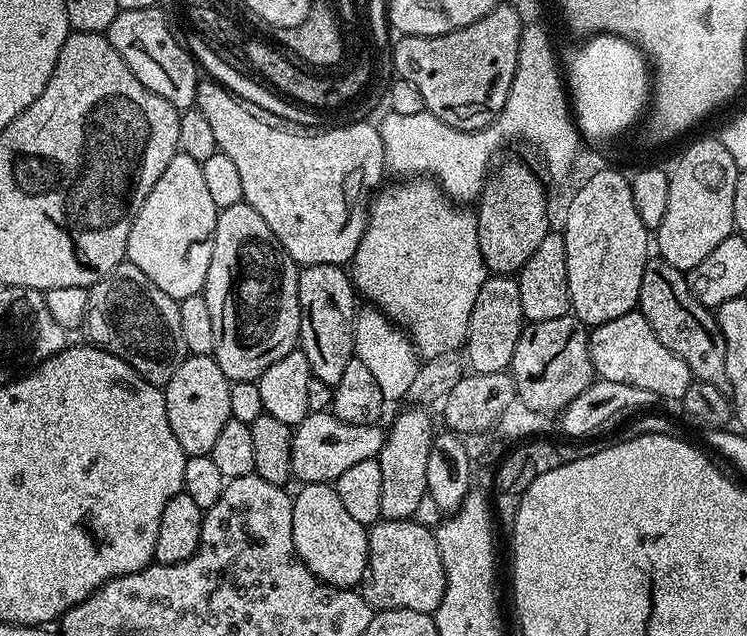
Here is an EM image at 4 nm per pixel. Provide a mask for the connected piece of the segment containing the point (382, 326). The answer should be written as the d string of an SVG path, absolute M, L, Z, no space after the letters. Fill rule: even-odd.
M365 307L357 311L352 326L352 350L355 359L369 368L370 374L378 381L378 390L382 390L385 401L404 400L416 377L418 353L412 347L407 332L398 324L393 324L379 308Z

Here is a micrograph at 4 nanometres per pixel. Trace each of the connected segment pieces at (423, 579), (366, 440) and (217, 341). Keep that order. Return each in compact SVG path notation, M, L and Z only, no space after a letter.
M419 519L376 521L368 528L368 570L362 584L362 594L373 609L397 608L398 610L418 610L435 613L442 602L442 594L446 590L446 570L442 566L442 554L438 550L436 533L430 527L419 524Z
M309 412L307 418L295 425L292 434L292 475L301 485L332 484L350 466L379 457L384 445L385 429L379 423L351 424L342 422L327 412Z
M243 202L234 206L226 206L219 209L216 214L216 233L212 235L212 257L210 258L210 270L206 274L204 283L203 296L206 298L206 306L210 306L210 319L214 322L214 350L212 356L218 362L222 374L226 374L229 382L237 380L254 380L259 381L260 375L263 374L278 358L286 358L286 354L297 351L300 342L300 303L298 302L298 278L300 277L298 265L295 260L286 254L286 250L278 242L274 230L262 222L262 214L254 210Z

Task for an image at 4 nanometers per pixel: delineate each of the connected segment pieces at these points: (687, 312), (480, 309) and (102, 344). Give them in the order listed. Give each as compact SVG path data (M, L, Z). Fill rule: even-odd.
M650 258L646 262L646 270L642 270L642 290L638 311L650 322L650 330L658 334L658 342L666 346L692 371L695 379L710 382L710 386L718 386L718 390L728 392L726 378L726 342L722 338L722 330L718 326L713 309L706 307L688 289L688 278L679 272L670 262L659 258Z
M508 274L489 275L488 279L482 282L482 290L478 290L478 298L470 314L466 341L467 367L472 372L482 374L494 374L511 369L514 346L518 346L518 338L525 323L519 279Z
M125 262L110 270L106 278L88 289L87 339L95 347L105 348L110 354L125 360L139 376L146 378L151 384L163 386L170 382L170 378L174 378L174 370L178 370L178 366L182 366L182 362L190 355L186 338L182 338L179 309L180 301L170 298L166 290L158 290L158 286L150 282L150 278L146 278L146 274L138 270L138 266Z

